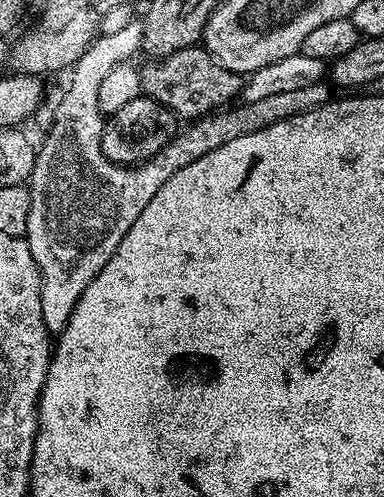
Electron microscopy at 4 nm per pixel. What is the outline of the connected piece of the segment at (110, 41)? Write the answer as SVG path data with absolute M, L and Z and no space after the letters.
M133 19L126 27L119 29L114 34L106 34L101 32L99 36L89 43L86 51L80 58L75 61L67 74L68 86L64 89L64 94L60 97L60 102L56 105L56 110L52 113L52 126L48 129L48 134L44 137L44 142L39 142L36 150L36 162L34 163L34 171L28 178L26 184L28 186L28 194L30 195L30 215L26 219L26 240L30 247L30 255L34 255L34 263L40 272L40 290L42 291L42 319L46 323L49 334L58 335L66 327L66 323L70 319L70 315L74 311L74 307L78 303L78 299L82 295L82 291L86 291L86 287L98 275L98 271L102 271L102 267L106 267L106 263L110 259L110 255L114 255L114 251L118 251L118 243L122 243L122 239L126 235L126 231L130 231L130 227L134 227L134 219L138 219L138 215L142 215L146 203L150 203L150 199L154 199L154 195L158 195L158 187L162 187L162 183L166 183L166 179L170 179L170 175L174 175L174 171L182 171L182 167L186 167L189 163L194 163L194 159L202 159L202 155L206 155L210 151L215 151L217 147L222 147L222 143L230 143L230 139L239 139L242 135L250 135L254 131L262 131L262 127L270 127L279 121L290 119L294 115L302 115L306 111L314 111L318 107L322 107L330 99L328 93L329 86L323 80L318 83L310 83L310 87L301 87L295 91L282 91L278 95L270 95L267 99L258 99L257 101L244 101L240 105L233 104L231 107L225 108L223 111L213 111L203 117L195 118L191 123L179 130L176 136L172 138L166 147L162 147L162 151L158 151L150 159L141 161L138 165L116 165L102 151L102 131L106 120L105 114L101 113L98 107L98 86L102 84L102 79L112 68L118 63L135 58L135 53L141 52L144 42L144 26L139 20Z

